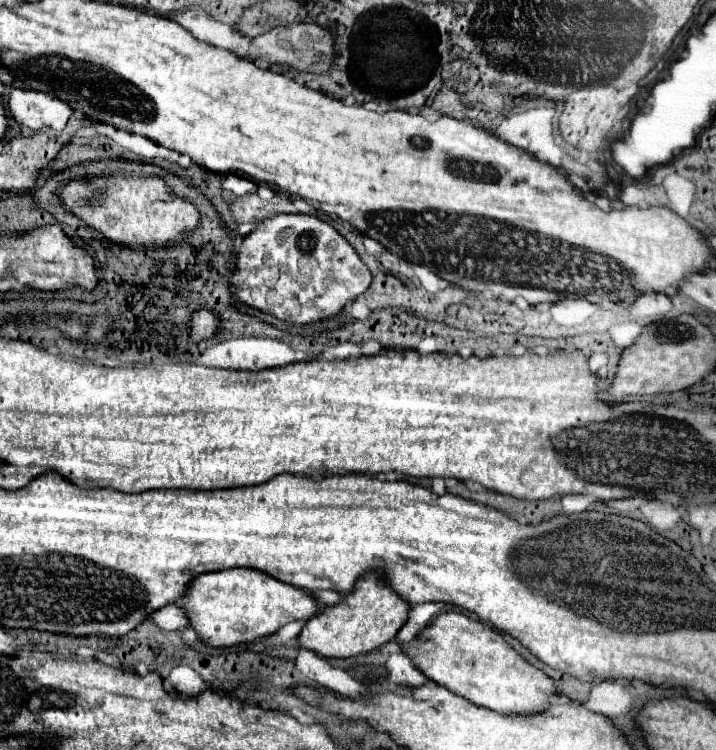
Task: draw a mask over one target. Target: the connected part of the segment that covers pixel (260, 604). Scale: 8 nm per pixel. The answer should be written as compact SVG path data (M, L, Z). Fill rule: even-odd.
M225 569L205 573L193 581L187 595L179 601L187 611L191 627L213 647L231 647L267 637L291 621L307 621L323 611L307 589L287 585L263 571L255 569ZM239 573L247 575L247 583L239 581Z

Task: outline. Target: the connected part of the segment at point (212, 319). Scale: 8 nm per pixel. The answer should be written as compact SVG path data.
M199 307L191 313L191 323L189 323L189 339L193 343L205 341L209 337L213 337L219 327L221 327L223 319L209 307Z

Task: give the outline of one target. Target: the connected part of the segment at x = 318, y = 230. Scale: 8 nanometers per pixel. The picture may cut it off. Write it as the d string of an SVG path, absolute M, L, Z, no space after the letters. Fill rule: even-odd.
M305 213L261 221L239 247L237 273L235 295L241 303L291 323L333 317L371 283L369 269L345 237L327 221Z

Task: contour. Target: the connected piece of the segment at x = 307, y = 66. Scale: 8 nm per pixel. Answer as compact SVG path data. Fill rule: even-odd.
M289 23L285 27L275 27L263 35L253 37L251 45L257 53L257 59L267 61L269 65L287 65L307 73L329 73L335 59L335 37L327 27L317 23Z

